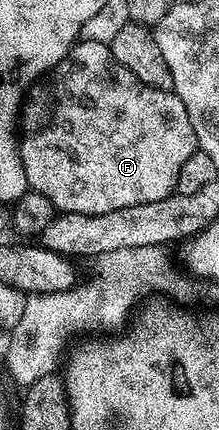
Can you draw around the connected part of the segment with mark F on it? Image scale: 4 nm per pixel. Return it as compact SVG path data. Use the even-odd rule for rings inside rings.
M80 41L74 44L72 50L53 67L44 82L34 83L28 89L27 99L19 112L19 151L30 189L43 194L43 198L51 198L53 205L61 212L107 214L111 210L123 210L123 206L159 202L163 198L174 195L179 169L183 167L183 162L187 162L187 158L191 158L193 152L198 151L198 147L191 118L187 118L187 106L183 106L176 92L163 92L146 84L140 84L129 70L115 62L115 58L109 52L108 44Z

